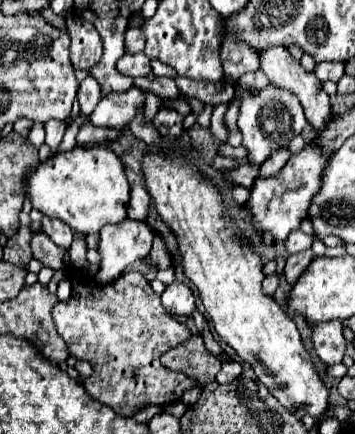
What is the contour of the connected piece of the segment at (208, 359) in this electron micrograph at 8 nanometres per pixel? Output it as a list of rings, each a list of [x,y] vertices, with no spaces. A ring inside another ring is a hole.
[[[200,334],[192,336],[188,342],[168,350],[166,354],[162,354],[162,364],[168,368],[168,370],[176,370],[176,372],[184,372],[186,376],[190,378],[196,378],[198,380],[198,386],[188,390],[184,396],[182,396],[182,402],[192,406],[198,396],[200,396],[200,386],[206,386],[210,382],[214,382],[222,362],[220,358],[212,356],[206,346],[204,346],[204,340],[200,338]]]

